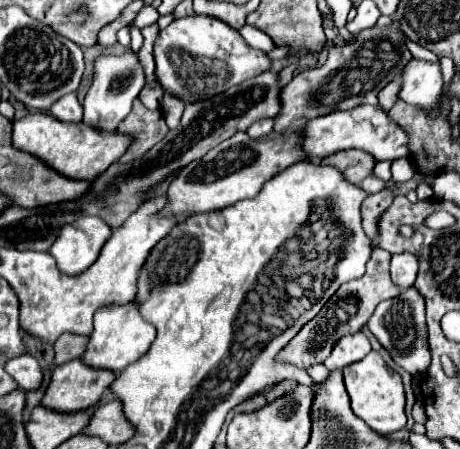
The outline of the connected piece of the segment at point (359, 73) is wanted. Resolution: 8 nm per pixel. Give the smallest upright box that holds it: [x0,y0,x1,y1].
[274,24,412,134]

